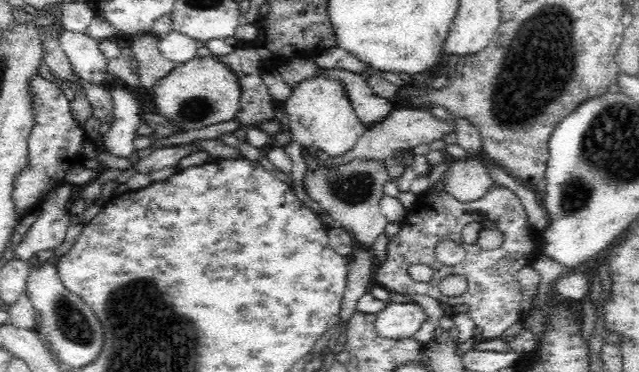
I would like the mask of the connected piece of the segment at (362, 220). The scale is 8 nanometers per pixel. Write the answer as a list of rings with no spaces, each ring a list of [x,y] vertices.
[[[353,159],[341,166],[318,166],[314,171],[305,173],[304,186],[307,194],[319,203],[319,206],[330,214],[341,228],[351,233],[359,244],[372,250],[377,236],[385,232],[389,220],[381,212],[379,200],[383,194],[383,186],[389,182],[389,171],[382,160]]]

